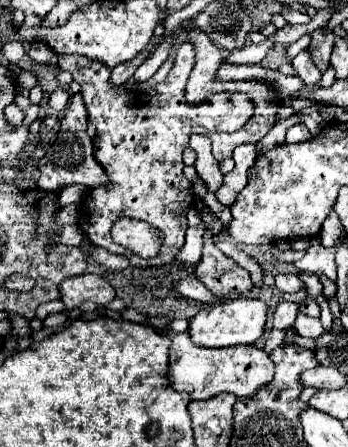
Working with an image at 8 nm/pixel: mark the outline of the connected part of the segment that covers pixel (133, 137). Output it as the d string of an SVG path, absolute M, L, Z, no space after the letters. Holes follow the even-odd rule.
M184 42L176 54L174 68L170 70L166 80L158 82L154 88L144 90L136 100L136 94L132 96L130 90L124 88L108 90L108 82L96 84L96 74L100 74L98 78L102 78L102 74L106 72L104 66L98 66L96 62L90 62L88 58L82 56L58 58L60 70L70 72L74 80L80 82L82 86L82 98L86 102L90 122L96 126L96 136L92 140L94 158L102 164L102 168L110 176L108 186L90 190L92 196L84 196L78 216L80 230L86 242L116 254L116 244L110 236L110 226L114 224L116 218L128 216L144 220L156 228L162 228L166 236L166 248L162 248L160 254L152 258L152 268L174 262L176 254L184 246L184 236L188 230L186 212L194 206L196 200L192 184L182 174L184 168L182 154L190 146L192 128L202 126L214 132L236 132L254 114L252 98L242 92L216 92L206 96L202 106L188 106L184 94L192 64L194 64L194 50L188 42ZM90 76L94 78L94 82L90 82ZM94 194L104 194L104 196L94 196Z

